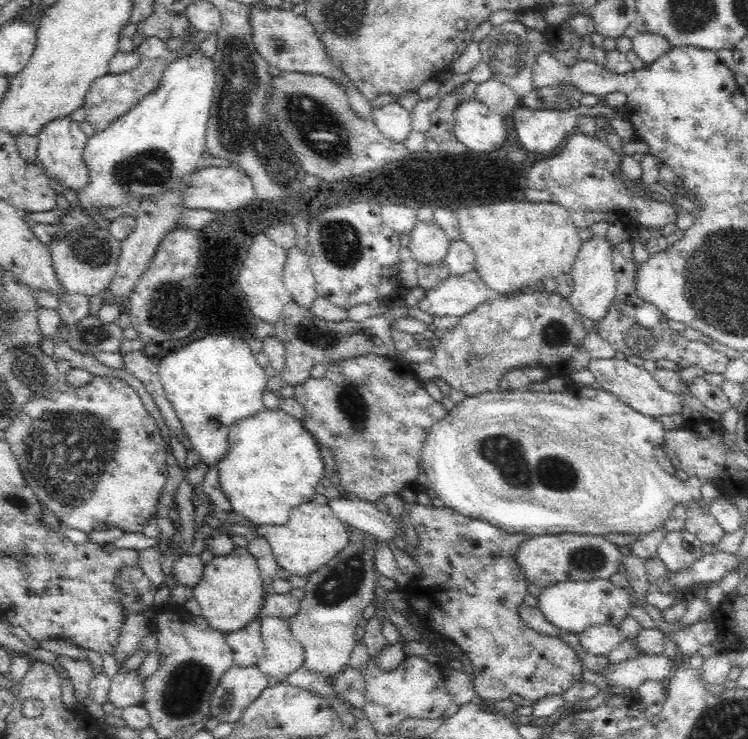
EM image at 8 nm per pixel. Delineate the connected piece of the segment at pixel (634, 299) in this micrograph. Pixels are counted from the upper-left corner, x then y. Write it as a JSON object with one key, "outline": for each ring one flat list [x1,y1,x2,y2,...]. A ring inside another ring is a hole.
{"outline":[[637,226,630,231,630,239,626,242,613,246,612,269,617,281,616,297,610,306,607,316,602,321,596,323,597,333,606,340,615,351,624,353,626,357,637,356,642,359,657,360,665,359,674,361,680,366,690,366,690,364,700,364,706,373,724,374,726,367,730,363,730,358,718,350,713,350,710,345,698,340,688,340,683,336,679,326,674,326,666,317,660,313,656,307,642,301,634,289,635,264,632,257,630,243,637,238,642,244,648,242,649,238,656,235,670,236,672,228,664,227,662,230,654,230,645,226]]}

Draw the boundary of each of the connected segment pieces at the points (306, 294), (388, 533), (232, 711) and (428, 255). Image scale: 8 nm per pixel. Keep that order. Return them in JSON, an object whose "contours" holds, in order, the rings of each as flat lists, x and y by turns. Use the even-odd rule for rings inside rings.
{"contours":[[[296,246,286,253,288,256,283,270,283,284,291,295,291,301,310,311,319,295,315,290,316,280,309,267,309,256]],[[341,496,328,499,327,505,338,517,338,520,344,524,362,529,362,531,382,539,383,542,391,542,394,532,402,533,398,521,394,523,389,513,378,511,372,502,363,502,362,499,350,499]],[[233,662,222,674,220,682,217,684,211,696,209,713,218,721,233,723,240,718,246,710,269,687,270,679,262,674,257,665,249,667,239,667]],[[418,220,409,236,411,258,419,267,445,260,451,242,435,221,424,223]]]}

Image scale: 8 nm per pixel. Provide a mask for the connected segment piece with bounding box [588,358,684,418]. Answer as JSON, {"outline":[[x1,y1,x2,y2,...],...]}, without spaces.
{"outline":[[615,358,592,359,589,365,590,372,594,376,595,383,603,391,616,396,622,404,627,404,635,412,640,412,644,416,658,418,659,416,671,414,683,414,684,404,680,395,662,388,653,374,645,367,635,366,626,360,616,360]]}

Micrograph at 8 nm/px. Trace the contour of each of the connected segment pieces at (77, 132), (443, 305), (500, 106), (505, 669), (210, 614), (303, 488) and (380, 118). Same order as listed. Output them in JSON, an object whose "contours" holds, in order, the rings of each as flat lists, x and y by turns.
{"contours":[[[58,117,48,121,38,134,37,160,45,168,49,178,54,178,61,186,61,190,81,189,89,183,86,164,83,162,83,149,86,148,87,137,80,129,80,123,69,117]],[[468,272,463,276,450,276,447,280,436,286,432,290,428,290,428,295,424,301,420,301,418,307,427,314,434,317,454,316,464,317,473,312,478,304,486,302,493,294,488,286,478,277,476,272]],[[496,79,478,85,475,98,502,116,511,114,520,107,520,97,506,84]],[[414,503,409,512,409,516,411,523,414,525,416,536,418,536,418,544,413,547,405,545,403,552,418,565,420,572,409,579,402,589,408,606,407,610,410,614,418,616,422,625,434,635,444,639,453,650,457,651,461,657,464,658,468,666,468,672,475,682,477,697,482,697,484,700,494,700,495,702,512,698,518,701,531,703,539,698,544,698,544,696,548,696,549,694,564,693,569,688,572,688,574,683,583,680,582,674,584,674,584,662,578,655,576,649,574,649,570,643,563,641,562,638,538,634,535,630,532,630,531,627,524,624,524,621,520,618,520,613,518,613,518,608,523,604,523,598,527,591,524,575,518,570,516,563,514,563,514,551,519,542,522,542,530,536,527,536,527,534,507,533,504,529,495,527,489,522,462,516,448,507,436,507,434,505]],[[234,547,226,556,215,558,204,568,202,580,193,590,193,598,202,609,201,615,210,628,221,633,240,631,246,624,260,618,264,604,261,571,248,549]],[[280,407,264,408,254,416,234,423,229,431,228,450,217,462,221,490,231,508,256,524,286,524,290,510,312,501,318,492,318,483,326,480,325,462,316,442,317,438,302,425,301,420,285,414]],[[388,103,371,112,376,128,396,144,408,143,413,136,411,114,400,103]]]}

